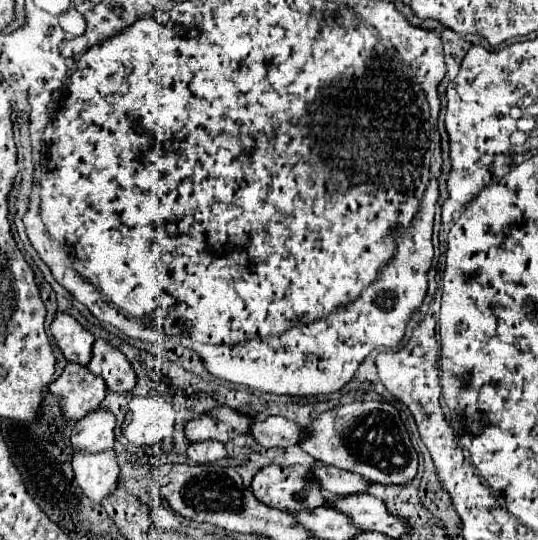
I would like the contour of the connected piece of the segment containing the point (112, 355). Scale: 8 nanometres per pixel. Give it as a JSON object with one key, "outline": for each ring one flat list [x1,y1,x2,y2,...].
{"outline":[[96,339,88,371,102,377,106,387,114,393,130,393,136,385,136,373,128,359,106,341]]}

